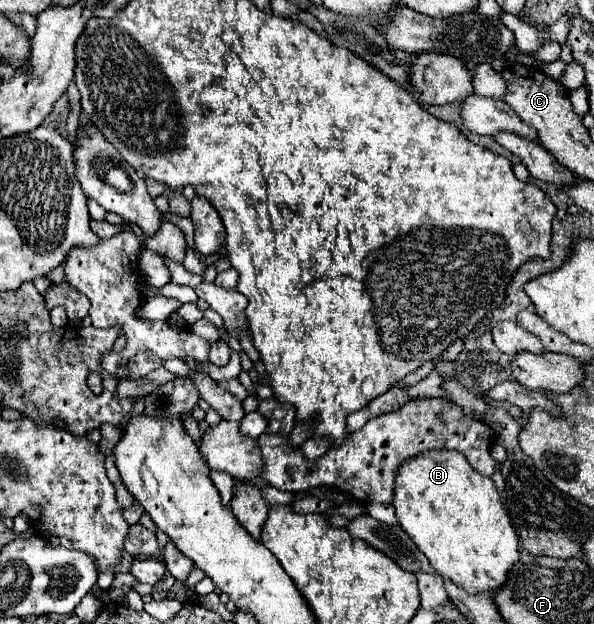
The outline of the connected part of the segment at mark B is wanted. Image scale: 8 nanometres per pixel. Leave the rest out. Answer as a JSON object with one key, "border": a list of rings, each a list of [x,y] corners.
{"border":[[[430,450],[402,464],[396,474],[392,506],[396,508],[400,526],[408,532],[412,542],[426,554],[432,568],[442,578],[448,578],[454,584],[462,586],[468,594],[498,592],[498,588],[502,588],[502,584],[506,584],[508,580],[508,570],[520,558],[520,538],[510,524],[510,518],[500,502],[494,482],[488,476],[482,476],[474,468],[470,468],[466,458],[458,452]]]}

